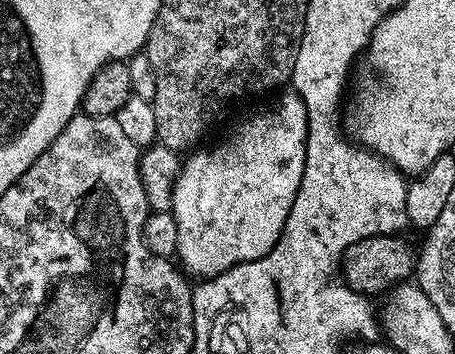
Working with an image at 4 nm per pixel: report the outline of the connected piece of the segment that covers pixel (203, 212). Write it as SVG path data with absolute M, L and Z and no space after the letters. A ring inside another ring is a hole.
M296 93L288 94L274 111L255 112L234 129L230 139L223 140L210 151L194 150L189 156L194 155L180 164L174 181L171 212L178 227L175 259L186 276L198 275L196 278L201 281L214 279L238 263L250 263L263 257L279 241L303 179L308 135L307 109Z

